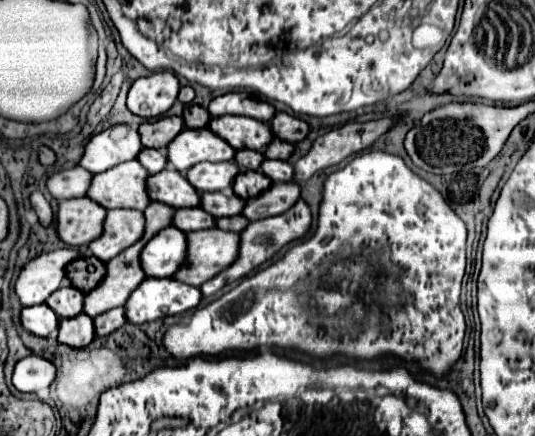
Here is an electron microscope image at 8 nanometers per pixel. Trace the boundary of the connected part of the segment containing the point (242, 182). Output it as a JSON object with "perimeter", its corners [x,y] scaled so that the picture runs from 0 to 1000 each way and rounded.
{"perimeter":[[[460,392],[460,397],[449,397],[445,411],[437,415],[434,433],[445,452],[452,456],[475,456],[479,447],[486,447],[497,429],[505,429],[505,411],[497,411],[497,401],[490,401],[486,392]]]}

